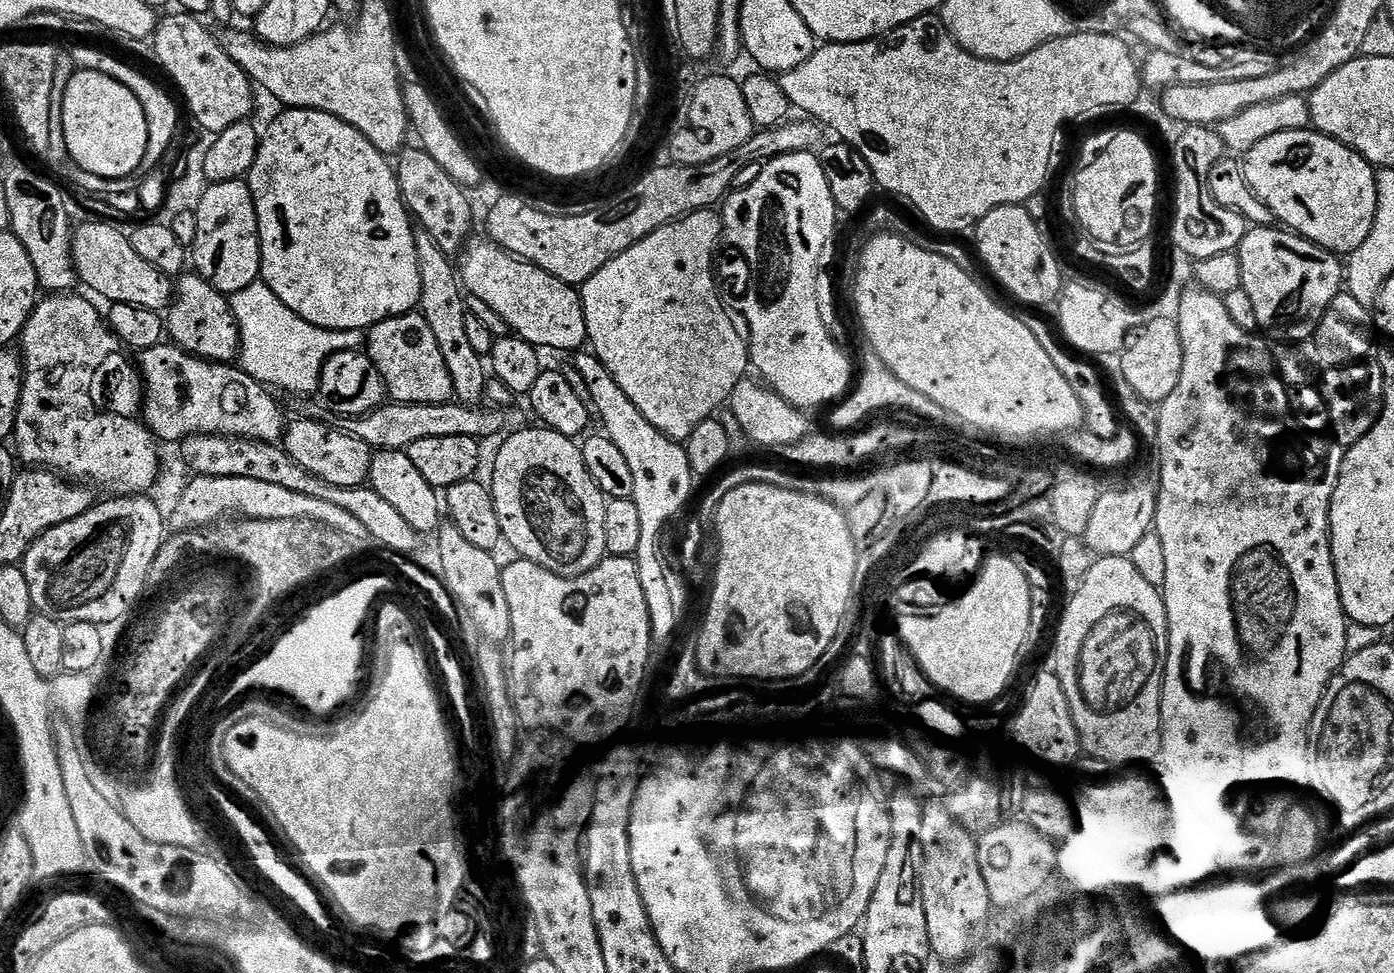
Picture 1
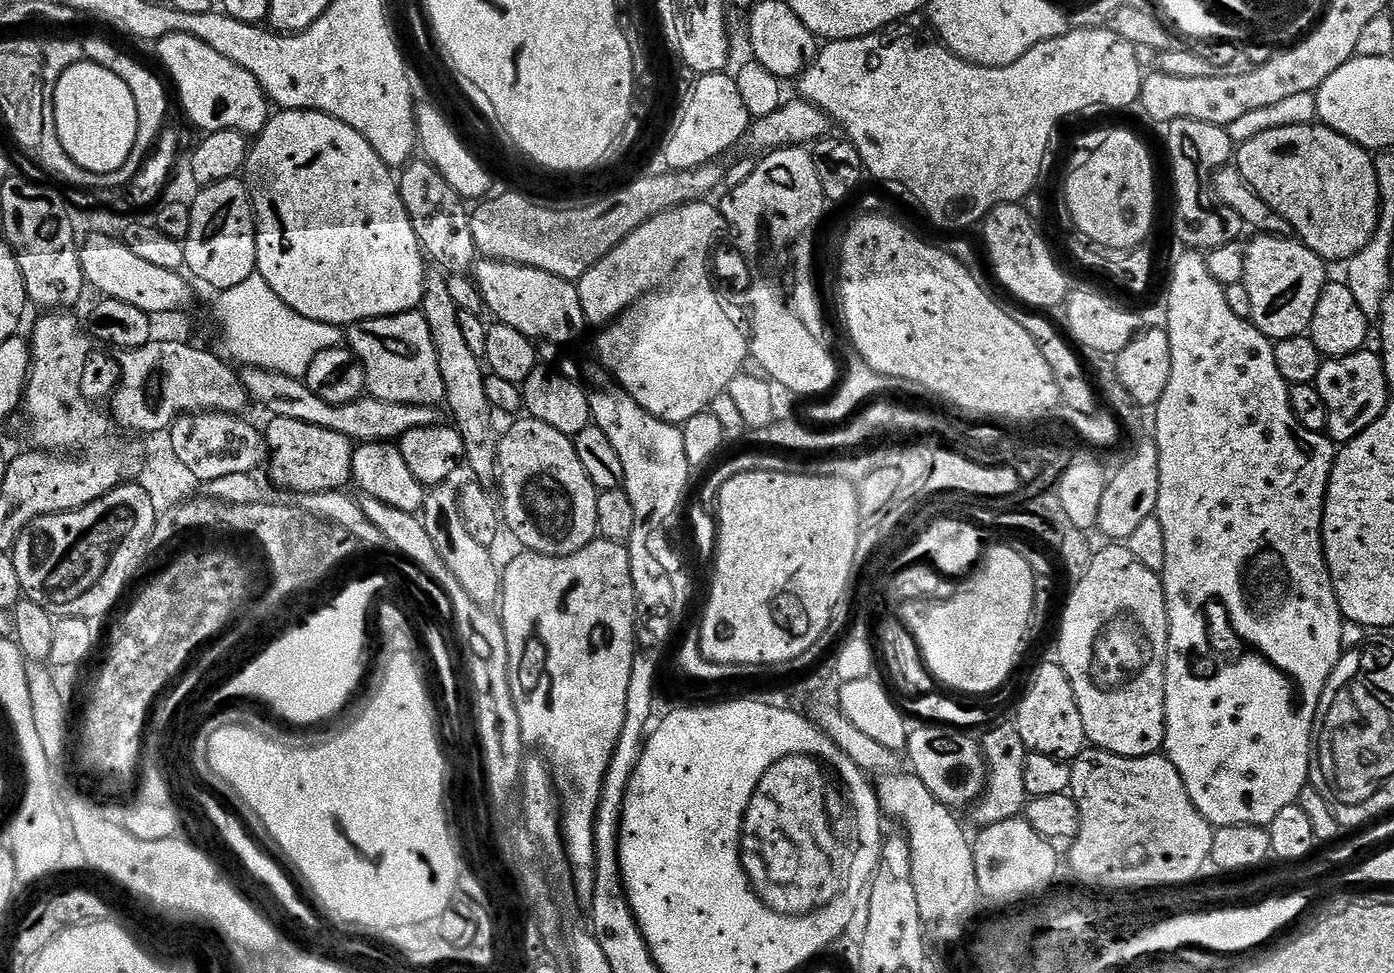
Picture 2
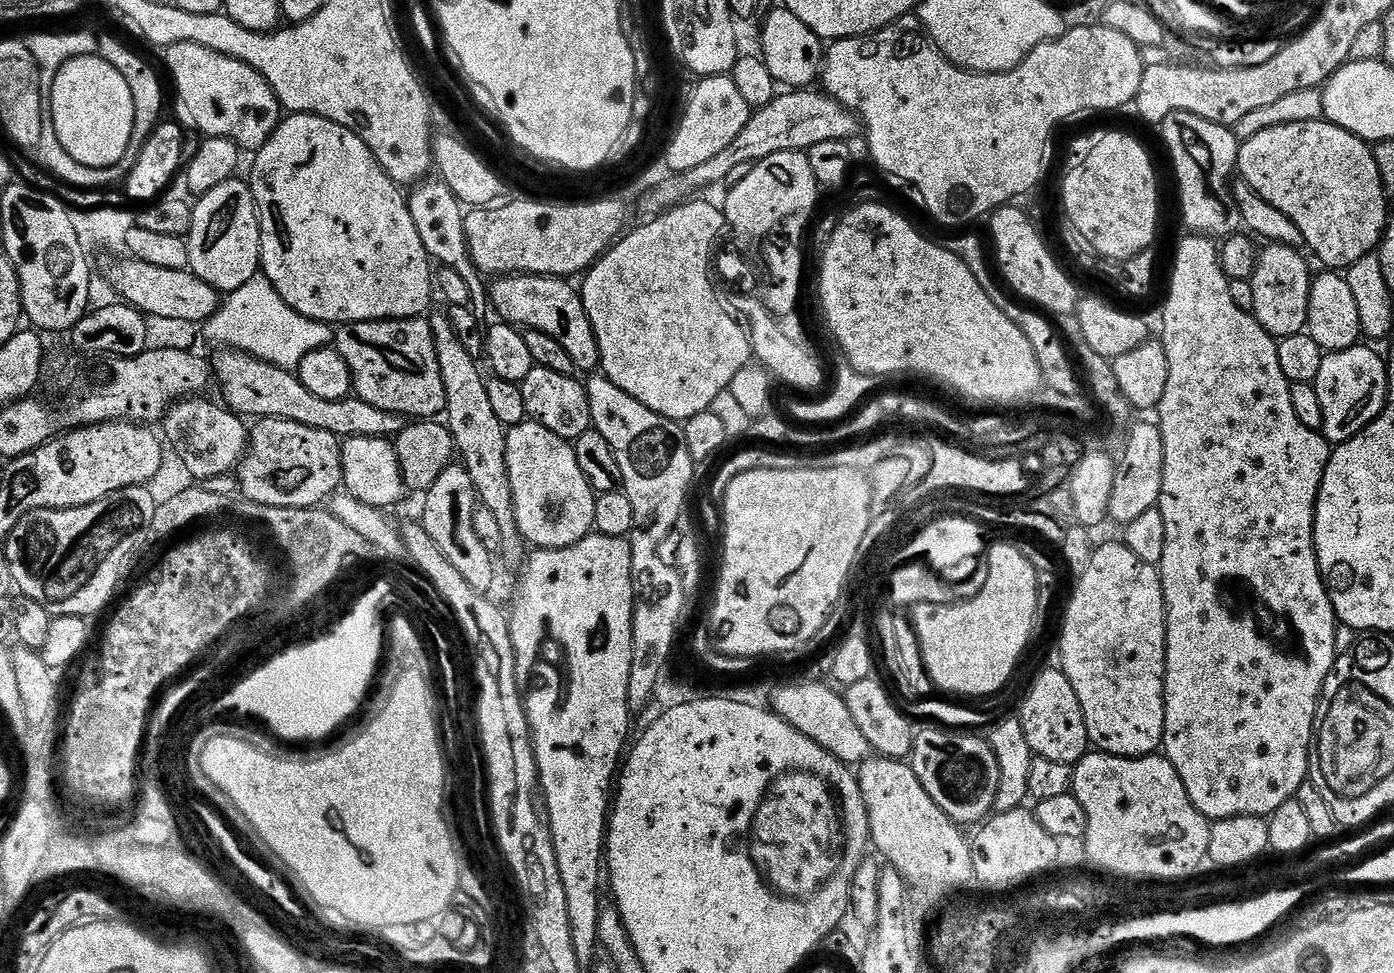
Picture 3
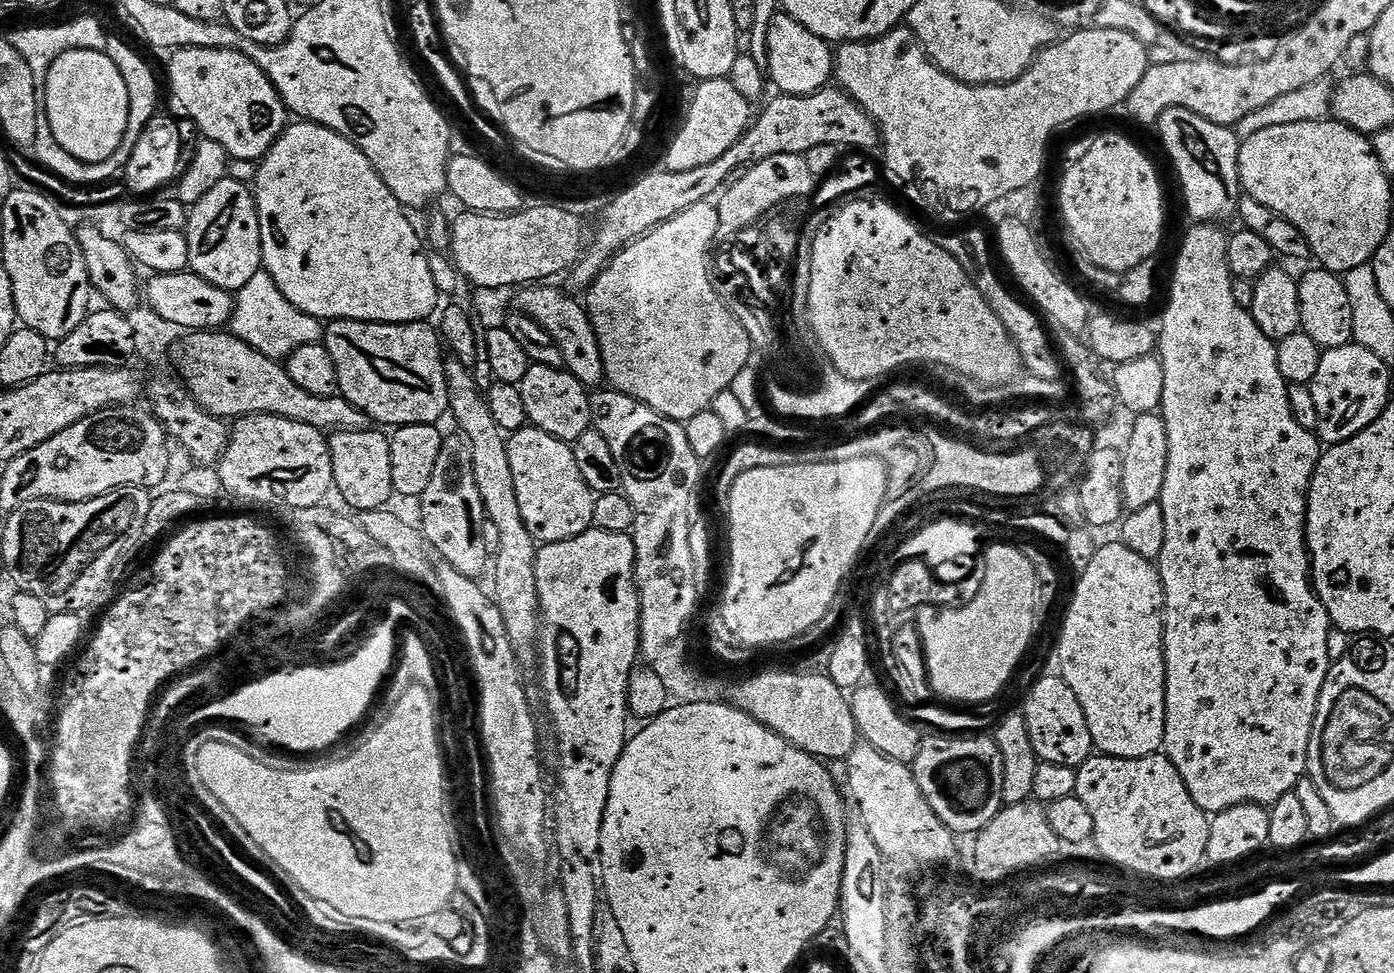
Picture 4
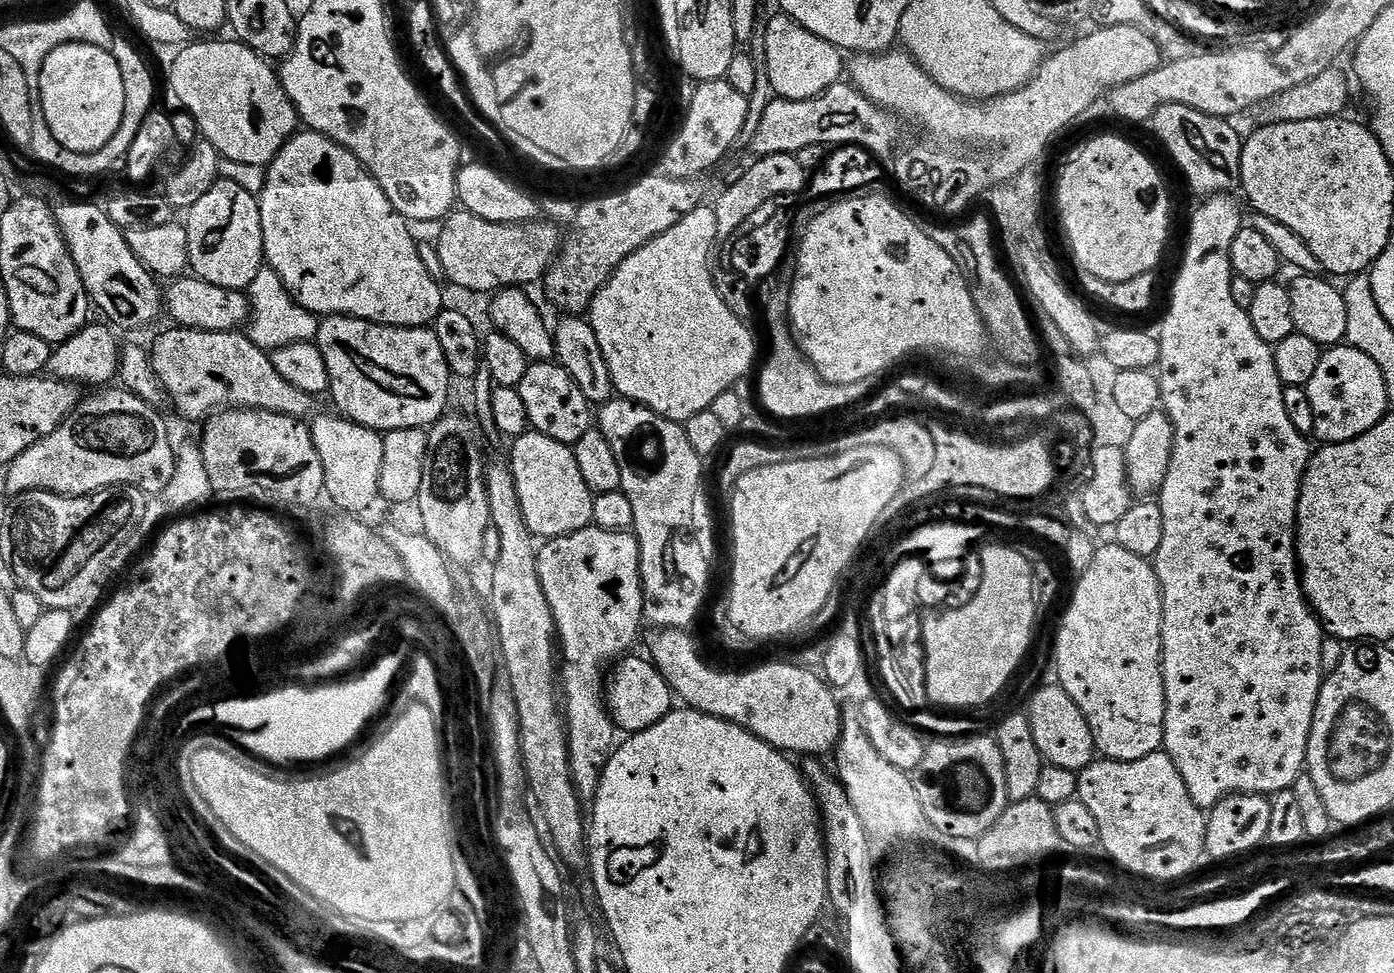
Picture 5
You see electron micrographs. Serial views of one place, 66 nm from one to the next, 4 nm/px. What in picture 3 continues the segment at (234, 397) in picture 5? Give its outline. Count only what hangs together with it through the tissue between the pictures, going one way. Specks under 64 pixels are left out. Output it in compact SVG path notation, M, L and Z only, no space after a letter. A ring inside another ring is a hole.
M235 350L221 351L221 356L214 360L214 372L224 383L223 403L241 418L275 418L298 422L302 426L310 426L314 430L326 430L330 434L347 438L395 438L403 430L405 417L394 414L390 410L378 410L378 406L370 406L370 402L362 402L354 394L347 400L331 400L317 398L310 394L306 386L302 386L299 375L295 371L279 368L270 362L262 362L245 352Z

